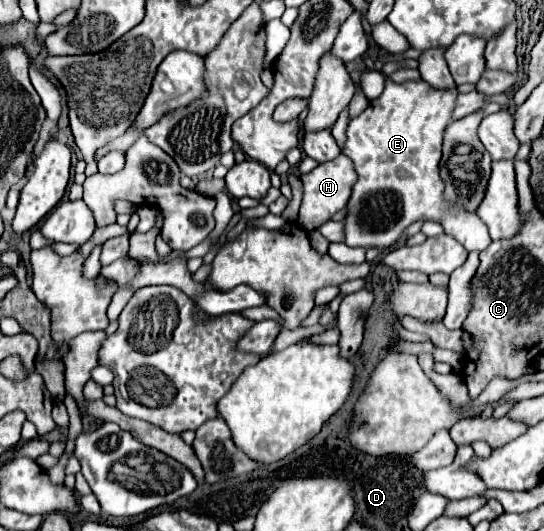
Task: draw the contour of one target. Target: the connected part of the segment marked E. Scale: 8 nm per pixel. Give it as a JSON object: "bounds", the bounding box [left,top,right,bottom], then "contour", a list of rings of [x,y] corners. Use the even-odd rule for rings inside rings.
{"bounds":[343,78,491,252],"contour":[[[387,78],[385,92],[371,100],[369,108],[351,120],[347,128],[347,144],[343,154],[349,156],[355,164],[355,172],[359,174],[357,184],[353,186],[353,194],[347,204],[347,218],[345,218],[345,244],[347,246],[361,246],[361,248],[389,248],[397,242],[405,226],[417,220],[433,220],[443,226],[443,230],[457,240],[461,240],[467,252],[485,250],[491,244],[491,236],[487,226],[475,212],[467,212],[465,208],[457,208],[453,202],[445,200],[445,182],[439,174],[441,162],[441,140],[443,130],[451,122],[455,100],[459,92],[457,88],[439,90],[429,86],[425,80],[407,80],[403,84],[393,84]]]}

